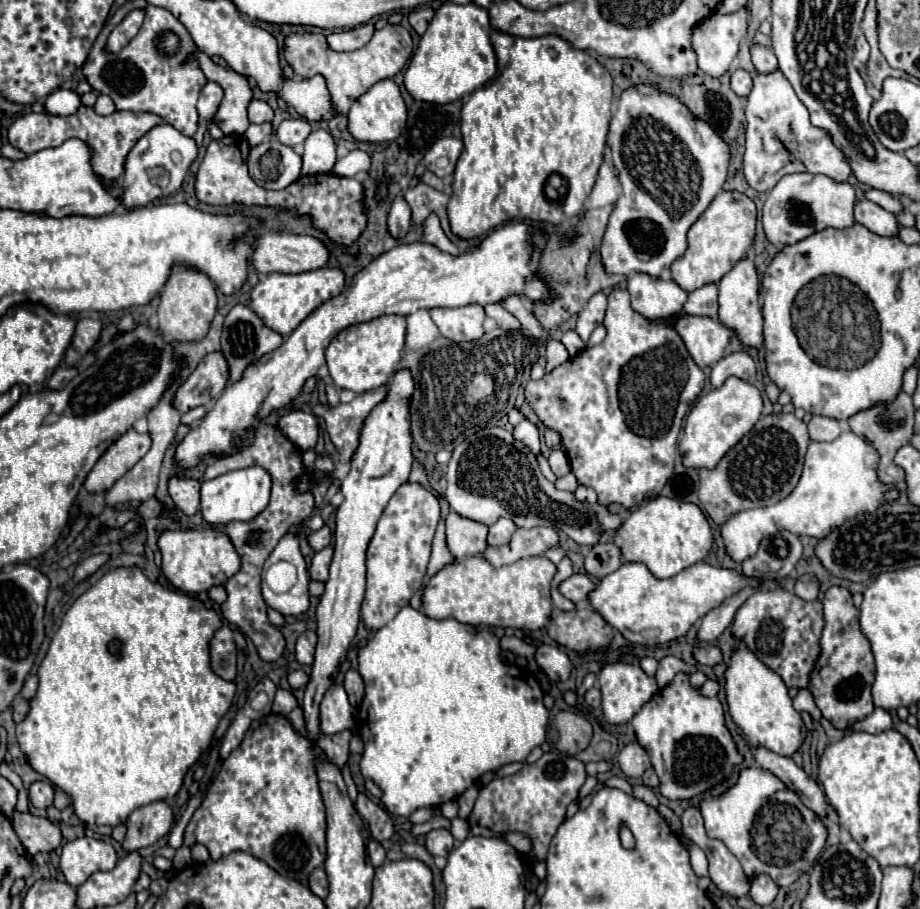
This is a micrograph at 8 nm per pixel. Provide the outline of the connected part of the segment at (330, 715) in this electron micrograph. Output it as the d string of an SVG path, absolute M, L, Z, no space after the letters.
M333 685L321 701L321 731L325 735L341 733L353 725L353 707L343 685Z

